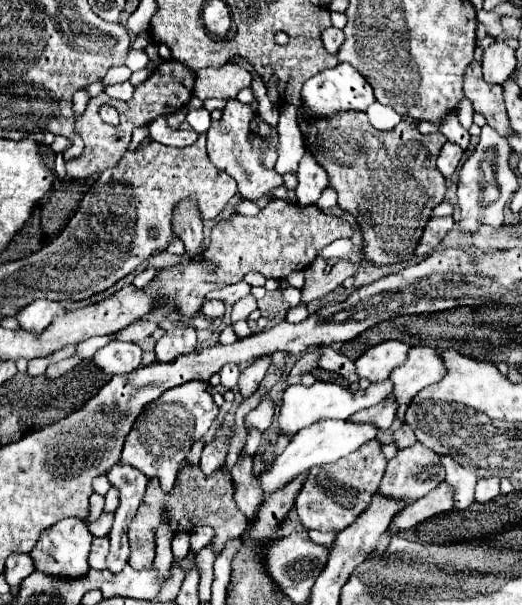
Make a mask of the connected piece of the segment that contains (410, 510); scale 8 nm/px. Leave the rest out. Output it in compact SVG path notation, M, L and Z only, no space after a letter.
M441 481L433 491L429 491L425 497L415 501L413 505L405 507L397 517L393 517L389 529L405 531L413 527L415 523L421 523L437 513L453 509L453 497L451 497L451 485Z

